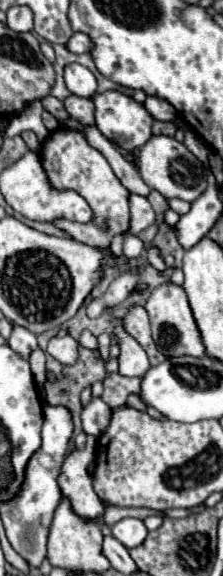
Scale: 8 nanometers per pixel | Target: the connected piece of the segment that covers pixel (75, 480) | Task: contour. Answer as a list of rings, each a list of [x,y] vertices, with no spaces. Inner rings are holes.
[[[86,441],[84,449],[72,449],[66,453],[66,461],[62,463],[62,473],[58,475],[58,487],[62,497],[66,497],[78,513],[78,517],[86,521],[98,521],[104,517],[106,505],[94,493],[92,475],[88,471],[90,463],[96,461],[98,445],[96,441]]]

